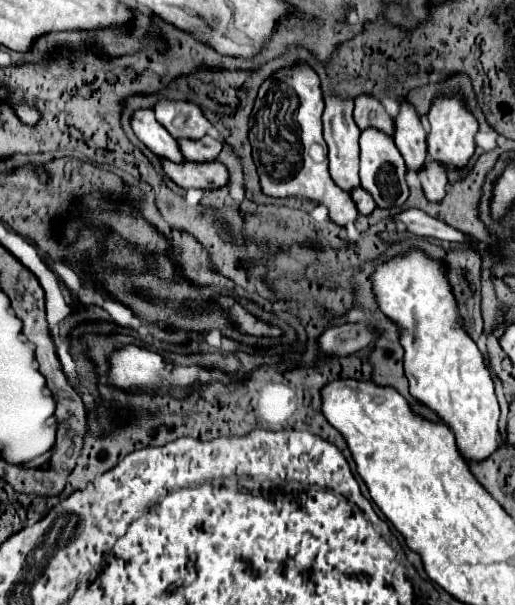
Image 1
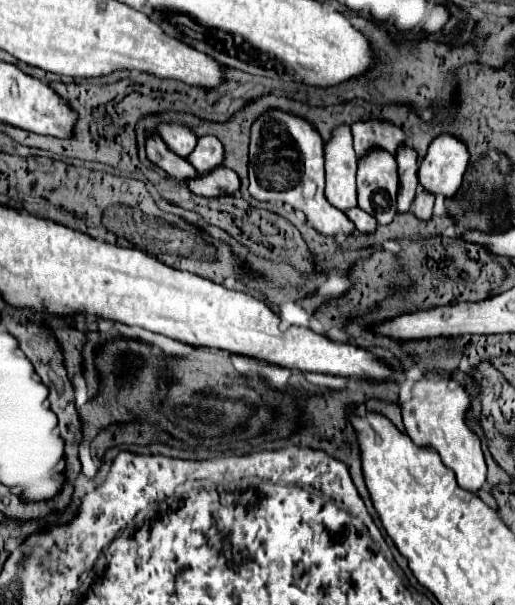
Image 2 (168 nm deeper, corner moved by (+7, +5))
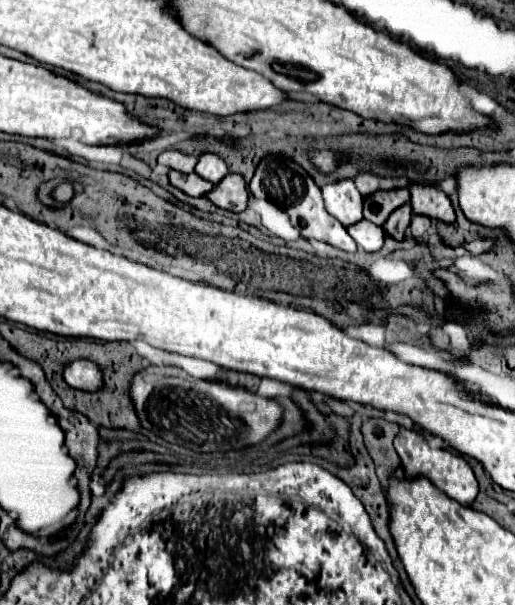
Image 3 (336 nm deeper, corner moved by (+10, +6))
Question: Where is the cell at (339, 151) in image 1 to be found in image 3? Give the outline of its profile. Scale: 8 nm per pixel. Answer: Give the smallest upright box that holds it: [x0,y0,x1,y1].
[322,178,362,226]

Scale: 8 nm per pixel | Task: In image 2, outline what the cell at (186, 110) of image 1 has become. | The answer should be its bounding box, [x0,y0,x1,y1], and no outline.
[159,123,197,159]

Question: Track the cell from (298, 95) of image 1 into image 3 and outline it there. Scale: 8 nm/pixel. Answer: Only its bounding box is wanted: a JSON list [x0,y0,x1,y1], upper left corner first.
[248,154,356,252]

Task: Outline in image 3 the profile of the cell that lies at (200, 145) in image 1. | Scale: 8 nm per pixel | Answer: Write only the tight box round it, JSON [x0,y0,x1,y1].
[196,152,228,184]

